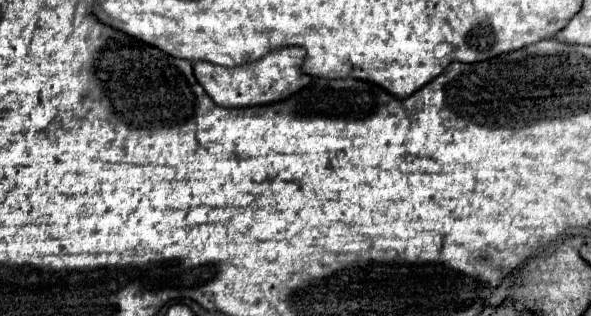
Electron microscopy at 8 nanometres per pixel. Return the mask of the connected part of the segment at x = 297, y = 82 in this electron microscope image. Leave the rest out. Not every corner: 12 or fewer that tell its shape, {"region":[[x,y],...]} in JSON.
{"region":[[272,50],[234,68],[194,62],[220,106],[270,104],[310,84],[304,50]]}

